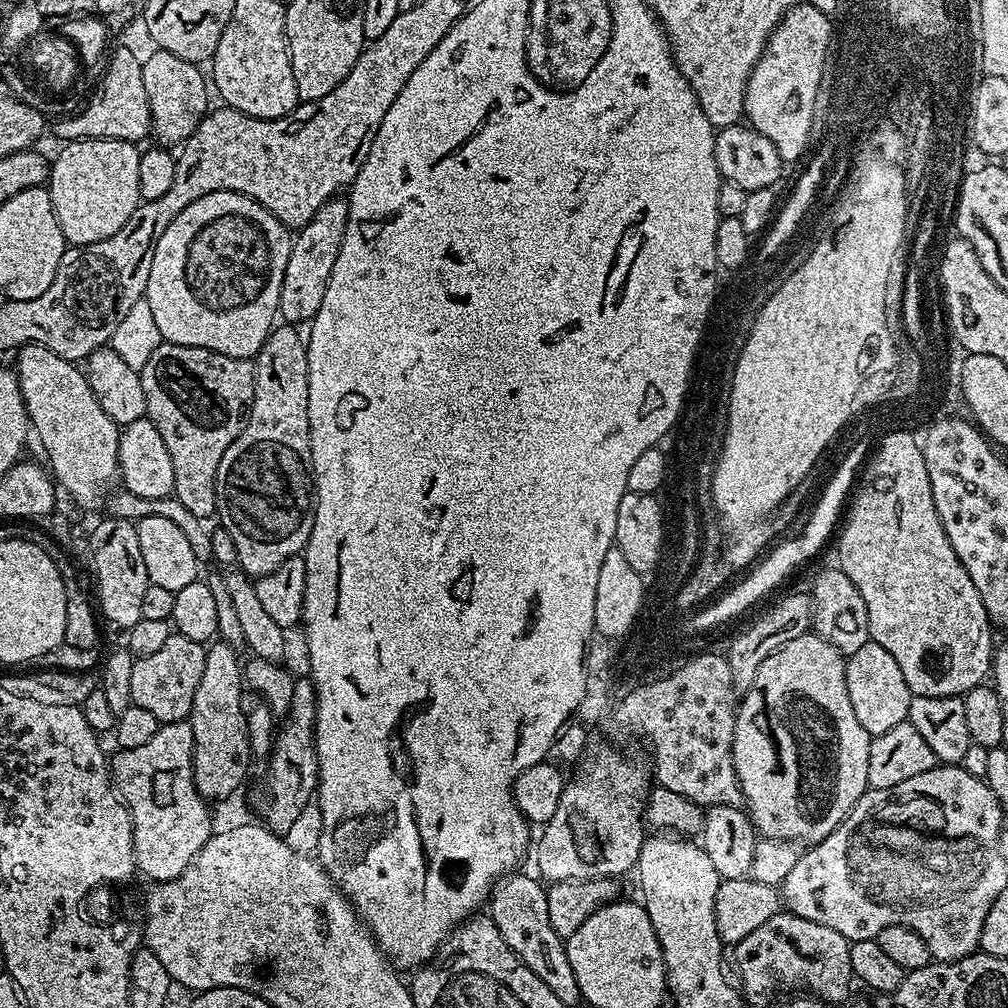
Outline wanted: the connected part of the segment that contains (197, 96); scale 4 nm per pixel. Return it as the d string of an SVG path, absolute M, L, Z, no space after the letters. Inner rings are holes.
M152 50L152 53L142 60L142 83L146 85L146 98L150 102L150 110L152 111L152 130L151 135L157 136L159 143L164 146L183 145L185 140L190 138L190 134L194 134L194 130L200 125L200 119L207 116L210 111L210 103L208 104L208 92L210 96L210 84L200 73L201 69L190 63L188 60L178 58L178 54L170 54L169 52L161 52Z

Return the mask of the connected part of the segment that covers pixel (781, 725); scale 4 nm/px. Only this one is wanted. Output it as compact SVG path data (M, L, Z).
M815 634L799 636L786 642L778 650L774 650L774 654L765 658L762 666L758 666L758 674L754 674L754 682L743 693L744 701L741 704L739 701L732 743L734 770L738 774L738 782L744 795L743 803L746 805L748 815L752 818L752 825L765 840L790 840L797 846L811 846L822 842L822 838L829 836L848 817L858 798L862 798L862 794L869 789L872 735L862 727L862 722L858 722L858 717L854 714L854 706L850 706L850 694L846 694L845 659L838 649L830 646L830 642L826 642L826 638Z

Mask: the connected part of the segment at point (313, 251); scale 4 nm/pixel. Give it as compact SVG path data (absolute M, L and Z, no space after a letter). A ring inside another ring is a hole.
M333 198L318 206L318 214L314 214L314 218L310 218L310 222L306 222L306 226L295 233L290 258L286 262L286 274L282 278L278 313L281 321L293 326L307 325L318 314L318 306L322 306L334 262L338 262L338 250L342 250L347 221L347 199Z

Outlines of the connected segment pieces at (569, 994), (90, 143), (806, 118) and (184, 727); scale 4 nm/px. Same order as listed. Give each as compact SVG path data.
M520 875L501 876L492 886L490 915L496 923L496 929L518 959L527 968L534 970L534 974L538 974L538 978L542 978L546 986L550 986L550 991L554 993L554 998L558 998L558 1002L565 1006L579 1005L580 991L574 978L574 970L570 970L565 941L554 930L554 926L550 926L550 906L545 885L535 875Z
M70 140L61 148L64 149L57 154L56 161L54 159L51 161L46 187L52 199L54 214L58 218L58 226L62 226L62 234L65 241L69 245L79 246L81 244L102 242L106 238L110 238L110 234L118 234L118 230L122 230L126 218L130 218L130 214L134 214L134 210L142 202L140 191L138 190L138 162L140 161L141 149L131 140Z
M810 2L793 3L764 43L764 53L758 58L748 79L744 99L747 123L755 132L774 142L785 165L792 166L808 148L815 98L819 79L823 76L823 59L833 35L832 23L822 10Z
M188 720L173 724L161 724L158 734L142 746L117 751L110 760L110 771L119 795L128 806L132 816L132 849L136 859L136 872L149 876L152 882L173 880L190 866L194 854L206 846L212 837L214 825L208 813L209 801L198 794L192 773L192 751L194 750L194 730Z

